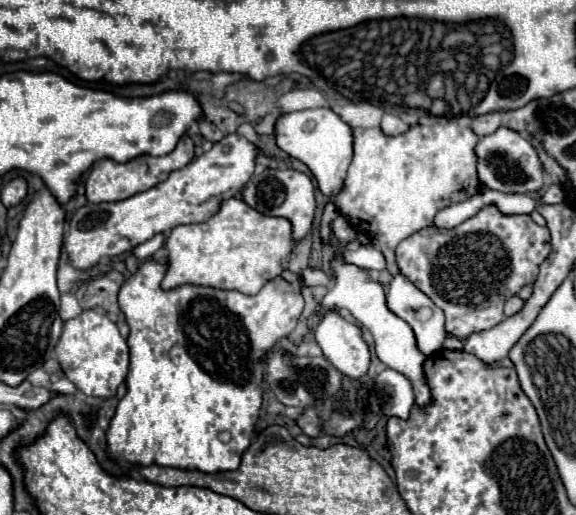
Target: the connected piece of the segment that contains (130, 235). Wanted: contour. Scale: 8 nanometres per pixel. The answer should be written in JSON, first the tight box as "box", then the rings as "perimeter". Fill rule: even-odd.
{"box":[64,133,258,269],"perimeter":[[[230,133],[222,141],[214,143],[210,151],[194,157],[186,167],[174,171],[166,181],[148,191],[114,203],[88,203],[80,207],[68,221],[68,237],[64,239],[70,263],[78,269],[90,269],[100,261],[100,257],[114,257],[130,251],[152,239],[156,233],[164,233],[186,223],[208,221],[218,213],[222,201],[244,189],[254,173],[258,153],[258,147],[246,137]]]}

